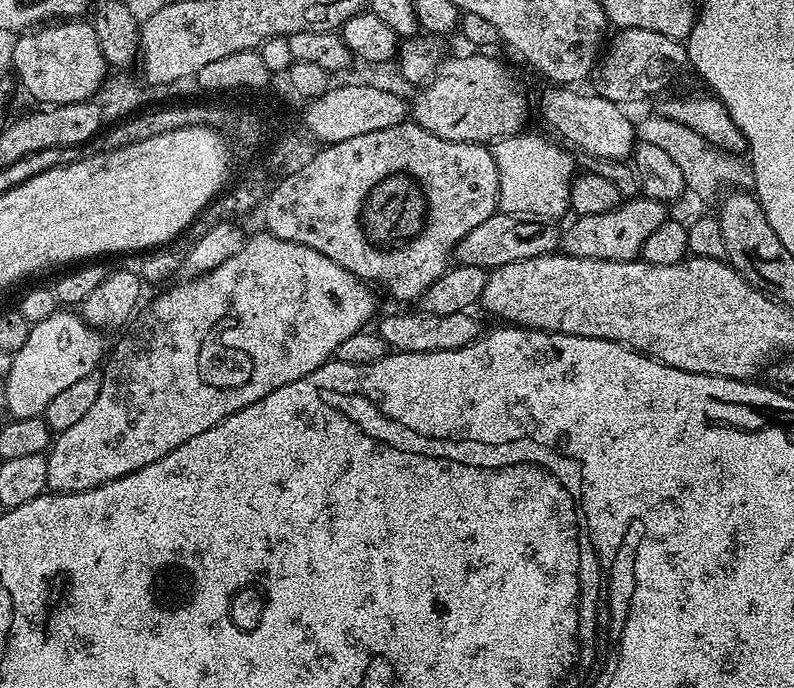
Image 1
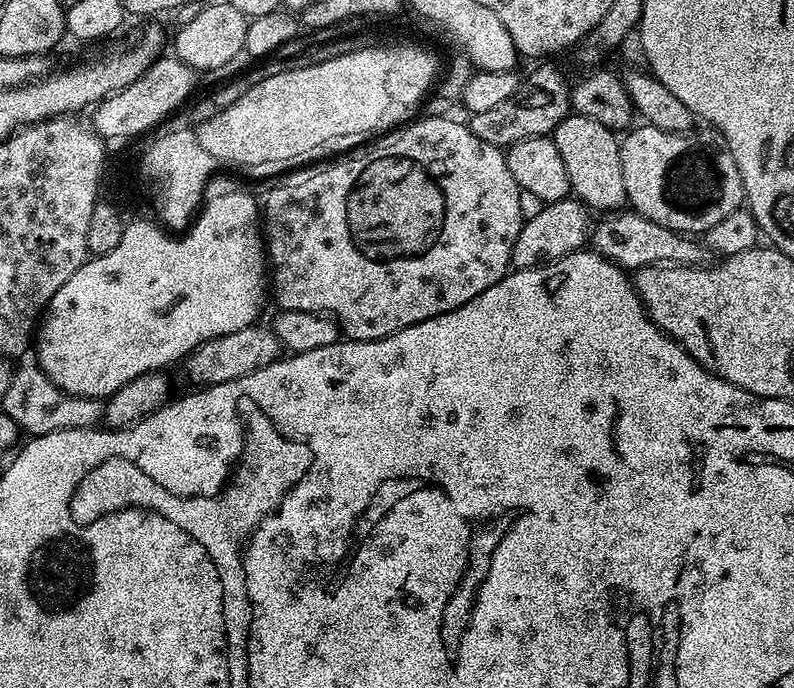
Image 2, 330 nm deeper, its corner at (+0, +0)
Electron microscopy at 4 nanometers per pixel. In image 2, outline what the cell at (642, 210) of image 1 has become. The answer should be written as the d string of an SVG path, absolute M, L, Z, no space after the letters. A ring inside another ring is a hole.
M700 126L691 132L667 132L639 127L633 127L627 133L629 136L620 140L622 178L626 182L628 204L634 211L650 218L650 222L658 222L658 226L666 226L675 232L703 234L722 218L728 218L728 215L742 208L746 197L742 174L738 174L738 162L734 162L734 154L730 154L722 134L715 128Z

